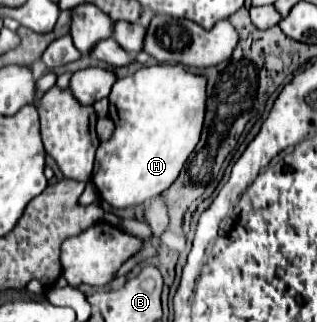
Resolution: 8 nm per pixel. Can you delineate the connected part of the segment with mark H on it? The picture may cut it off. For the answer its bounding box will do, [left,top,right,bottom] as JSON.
[91,64,207,208]

